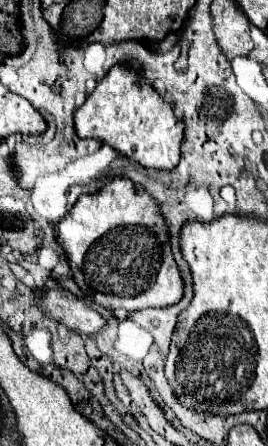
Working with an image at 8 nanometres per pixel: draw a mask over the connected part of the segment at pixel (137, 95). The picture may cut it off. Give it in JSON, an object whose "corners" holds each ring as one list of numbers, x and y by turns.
{"corners":[[116,64,102,80,86,102,74,114,76,134,80,138,94,138,110,144,120,154,136,160,146,168,172,170,180,160,180,142,184,122,174,116,168,104,148,82,130,66]]}

